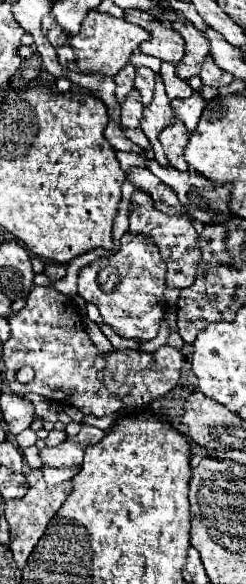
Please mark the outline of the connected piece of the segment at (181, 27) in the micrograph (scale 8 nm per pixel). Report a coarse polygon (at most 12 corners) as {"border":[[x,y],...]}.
{"border":[[184,16],[172,22],[186,54],[176,64],[182,80],[198,76],[210,52],[208,38]]}

